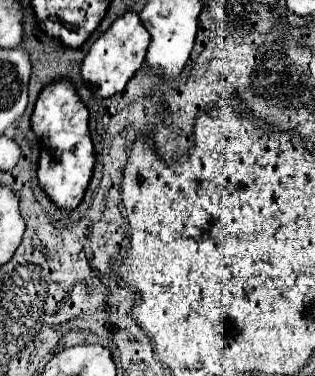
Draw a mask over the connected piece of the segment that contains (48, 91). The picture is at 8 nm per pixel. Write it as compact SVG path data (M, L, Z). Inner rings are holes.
M69 78L55 80L41 90L31 116L31 126L33 132L43 140L37 172L41 188L47 192L57 208L67 212L75 210L91 180L95 152L89 134L89 110L81 102L75 84Z

